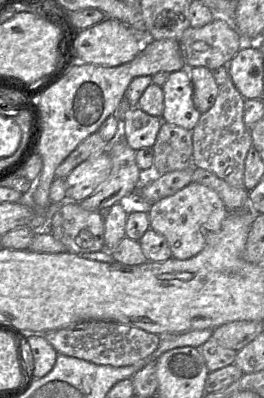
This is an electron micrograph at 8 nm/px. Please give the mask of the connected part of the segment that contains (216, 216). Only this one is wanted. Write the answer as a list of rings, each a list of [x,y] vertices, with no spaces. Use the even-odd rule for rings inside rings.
[[[195,182],[145,208],[148,211],[150,228],[166,238],[172,257],[179,260],[190,259],[200,253],[209,236],[221,229],[224,219],[229,214],[214,190]]]

